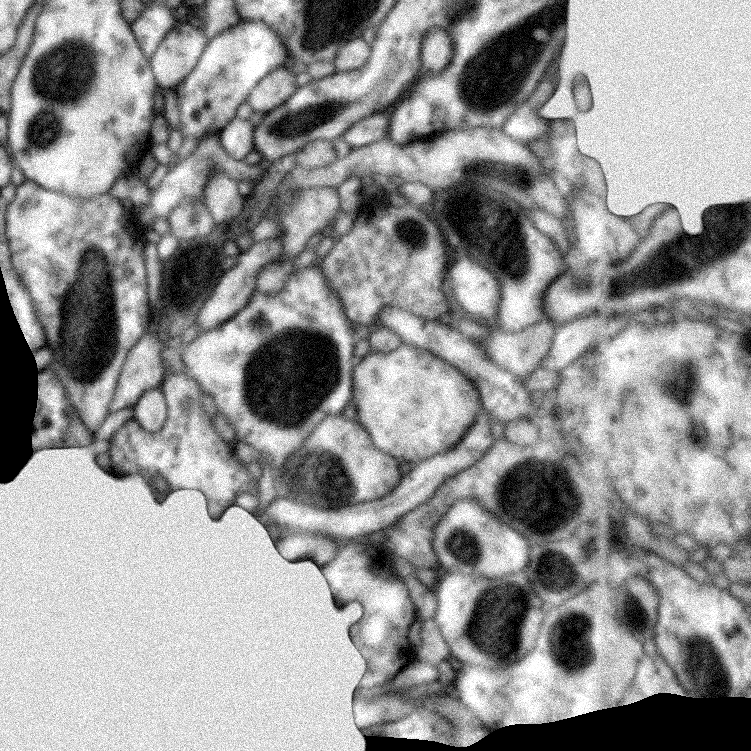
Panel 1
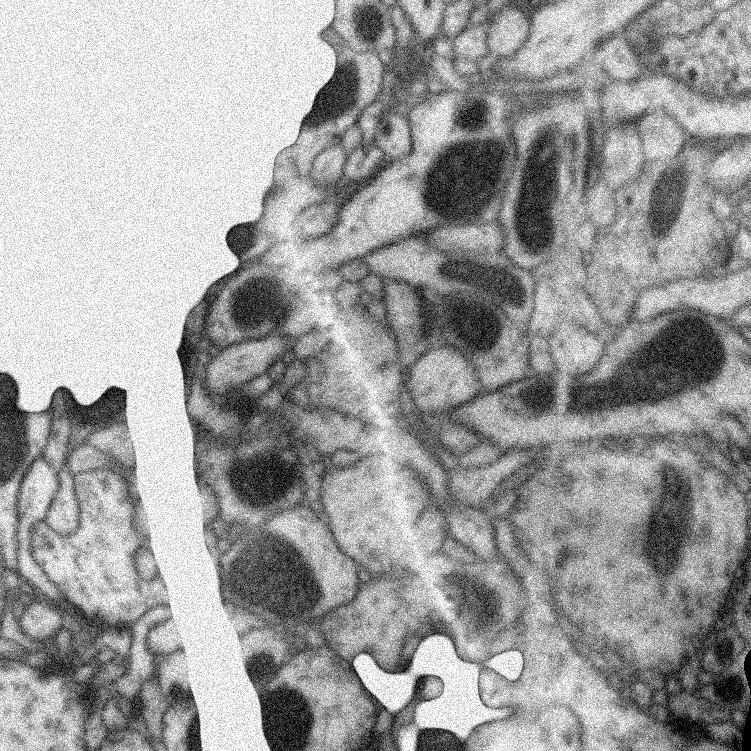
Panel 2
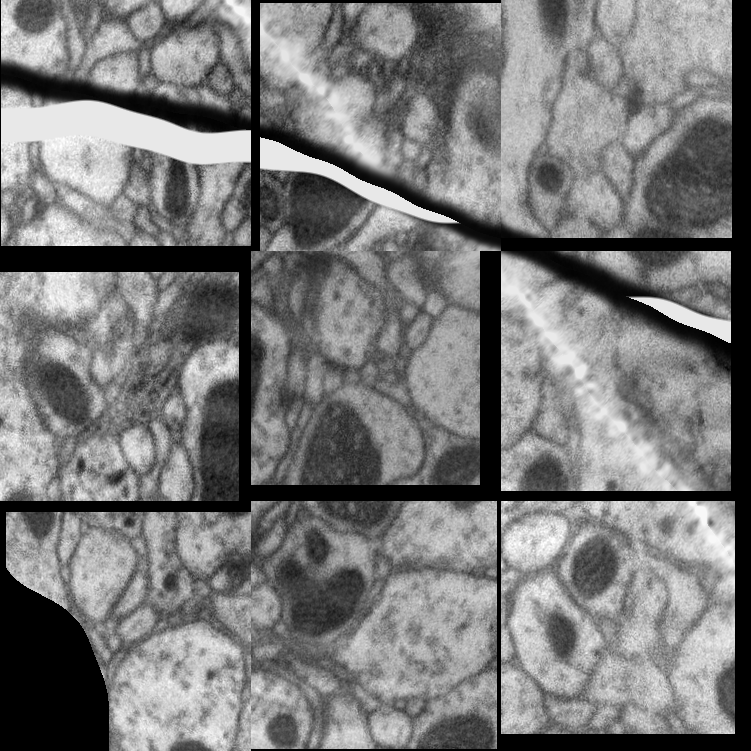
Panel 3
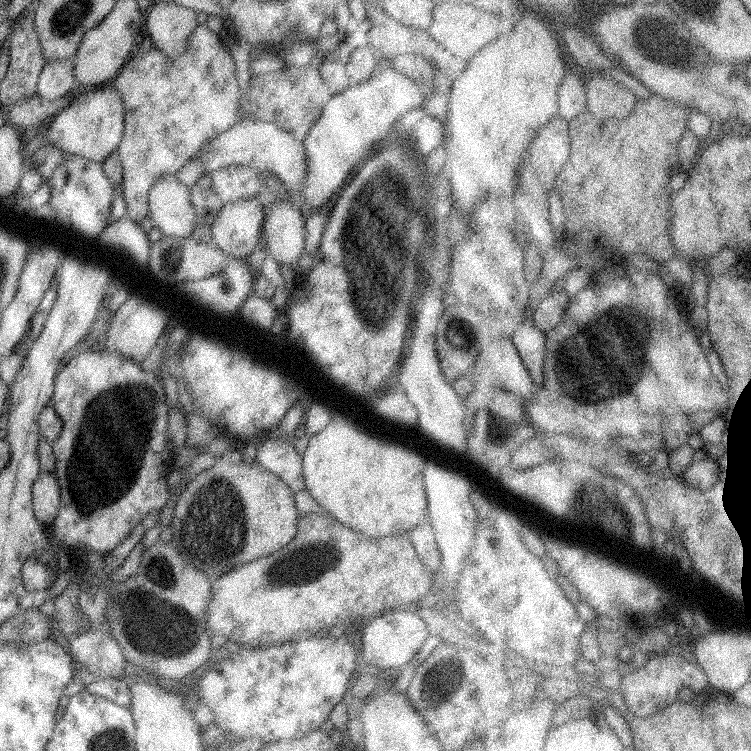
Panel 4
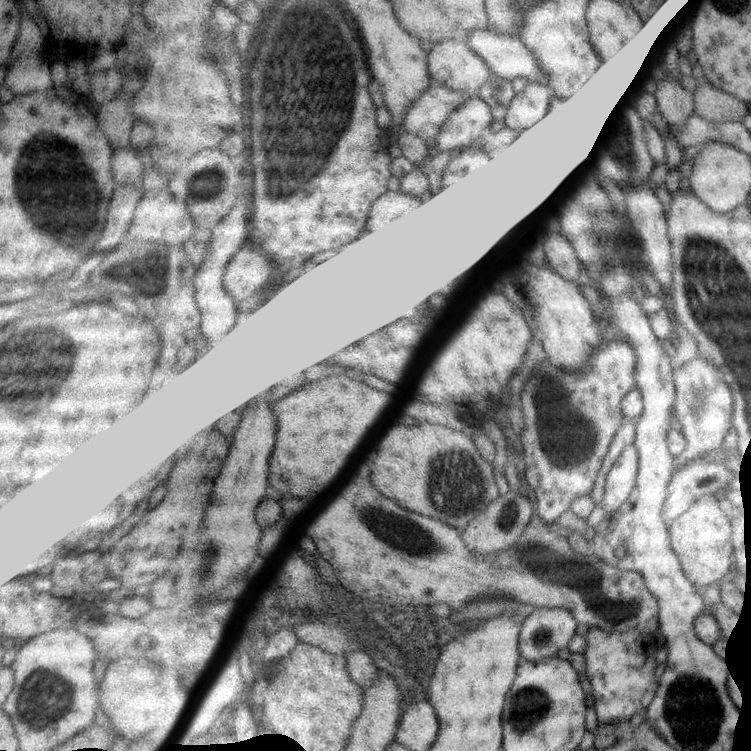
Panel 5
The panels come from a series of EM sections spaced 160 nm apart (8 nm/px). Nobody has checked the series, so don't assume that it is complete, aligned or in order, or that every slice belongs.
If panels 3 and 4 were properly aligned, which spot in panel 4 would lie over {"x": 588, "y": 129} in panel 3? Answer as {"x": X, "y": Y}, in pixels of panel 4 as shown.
{"x": 499, "y": 295}

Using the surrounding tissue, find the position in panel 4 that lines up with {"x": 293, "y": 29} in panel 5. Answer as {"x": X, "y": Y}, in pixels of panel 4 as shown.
{"x": 411, "y": 157}

